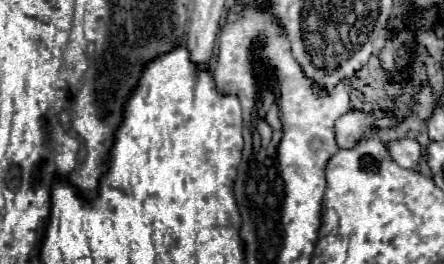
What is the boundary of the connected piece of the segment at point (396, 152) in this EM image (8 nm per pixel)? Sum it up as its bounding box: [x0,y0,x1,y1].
[386,139,422,169]

